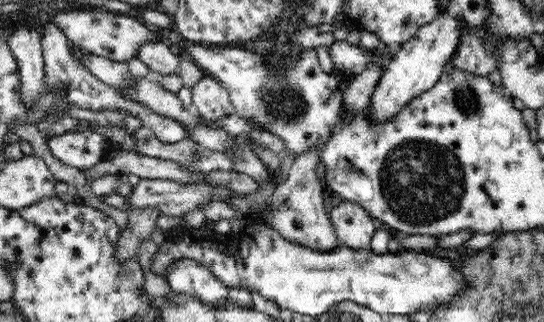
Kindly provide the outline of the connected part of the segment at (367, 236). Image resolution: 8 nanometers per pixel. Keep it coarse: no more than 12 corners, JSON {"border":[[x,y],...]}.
{"border":[[341,200],[329,215],[342,246],[371,249],[379,223]]}

